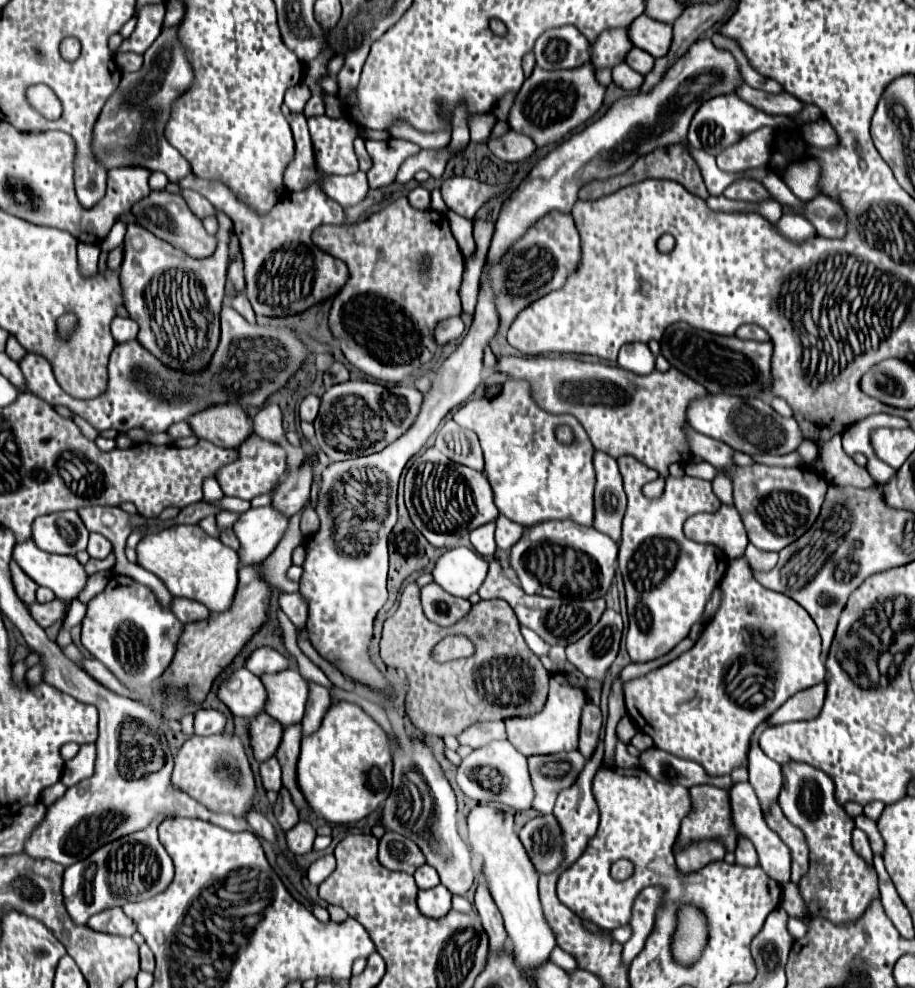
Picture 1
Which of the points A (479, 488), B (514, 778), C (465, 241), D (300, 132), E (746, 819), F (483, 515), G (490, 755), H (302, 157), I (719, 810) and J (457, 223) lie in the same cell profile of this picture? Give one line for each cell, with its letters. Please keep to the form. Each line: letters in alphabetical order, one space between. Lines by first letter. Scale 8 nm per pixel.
A F
B G
C J
D H
E
I

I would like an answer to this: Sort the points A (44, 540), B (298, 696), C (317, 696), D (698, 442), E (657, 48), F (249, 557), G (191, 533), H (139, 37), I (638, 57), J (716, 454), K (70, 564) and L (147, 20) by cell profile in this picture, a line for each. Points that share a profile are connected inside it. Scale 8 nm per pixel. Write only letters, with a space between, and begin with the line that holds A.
A
B
C
D J
E
F
G
H L
I
K

